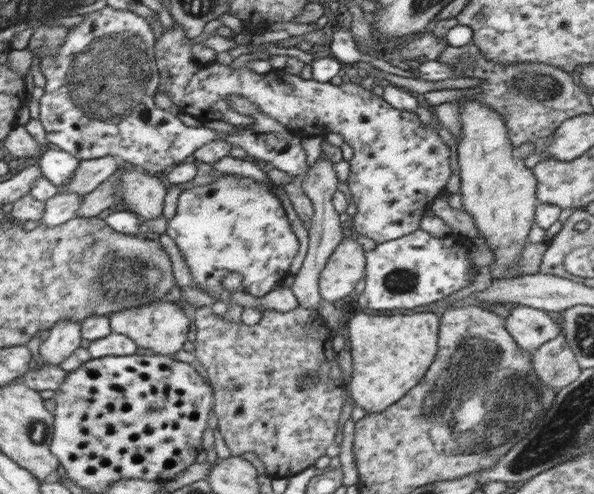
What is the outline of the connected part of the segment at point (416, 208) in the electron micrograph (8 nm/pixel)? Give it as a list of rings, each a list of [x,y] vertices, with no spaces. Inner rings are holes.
[[[174,22],[172,27],[164,28],[158,37],[158,69],[161,70],[161,88],[158,94],[167,95],[173,107],[181,113],[191,114],[200,121],[224,120],[236,128],[250,127],[255,123],[252,117],[235,113],[227,103],[228,95],[240,95],[252,101],[266,116],[283,124],[292,134],[301,139],[326,135],[335,131],[344,138],[354,150],[354,157],[350,159],[350,172],[347,183],[347,193],[352,195],[356,205],[356,215],[353,217],[352,227],[360,235],[365,235],[374,241],[375,246],[408,235],[420,228],[421,219],[426,215],[432,203],[441,195],[452,175],[450,169],[450,151],[438,136],[433,123],[424,127],[415,113],[395,109],[383,97],[376,96],[358,85],[357,80],[346,79],[343,85],[335,87],[330,83],[304,81],[299,76],[289,74],[286,70],[272,71],[260,74],[247,66],[232,69],[229,65],[211,63],[200,64],[192,56],[192,43],[186,36],[182,24]]]

